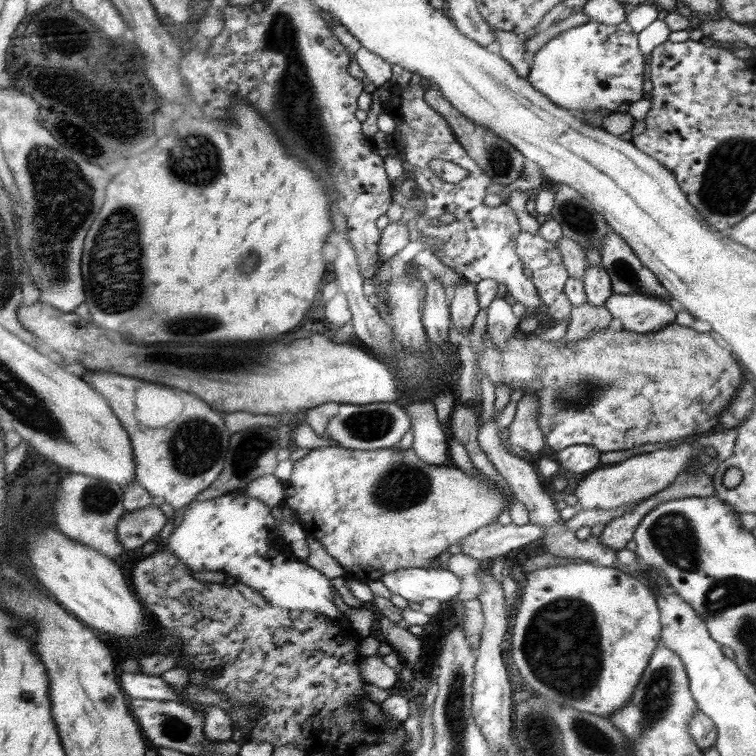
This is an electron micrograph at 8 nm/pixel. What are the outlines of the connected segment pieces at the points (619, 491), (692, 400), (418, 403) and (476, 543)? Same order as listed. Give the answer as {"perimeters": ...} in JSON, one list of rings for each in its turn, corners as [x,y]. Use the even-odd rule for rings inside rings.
{"perimeters":[[[[681,443],[673,448],[662,448],[656,452],[634,455],[624,461],[612,464],[601,464],[577,478],[574,496],[578,498],[579,510],[610,510],[623,504],[640,502],[668,488],[684,470],[690,458],[700,453],[700,448],[692,443]]],[[[671,322],[658,332],[648,332],[638,334],[623,329],[622,331],[614,331],[612,329],[601,328],[593,332],[588,338],[582,340],[574,340],[571,342],[551,342],[540,339],[536,332],[524,332],[519,328],[513,334],[512,338],[505,346],[495,346],[491,341],[489,334],[485,332],[484,349],[480,351],[479,359],[476,359],[480,366],[478,378],[486,375],[497,387],[498,385],[506,385],[511,388],[511,392],[520,388],[523,390],[524,396],[536,396],[539,402],[538,422],[544,435],[544,442],[552,450],[558,452],[573,446],[574,444],[586,444],[594,446],[600,453],[612,451],[626,451],[634,447],[640,447],[645,444],[667,443],[668,441],[682,439],[692,434],[700,434],[714,428],[717,424],[722,411],[732,402],[734,394],[738,392],[744,378],[742,377],[743,368],[737,362],[732,352],[724,350],[716,340],[712,338],[710,333],[696,332],[692,327],[687,327],[676,322]]],[[[414,400],[405,407],[414,436],[411,450],[431,465],[449,464],[449,445],[437,419],[435,405],[429,400]]],[[[493,522],[465,536],[458,544],[461,543],[462,553],[466,556],[487,562],[502,557],[514,548],[540,540],[544,535],[545,528],[530,522],[523,525]]]]}

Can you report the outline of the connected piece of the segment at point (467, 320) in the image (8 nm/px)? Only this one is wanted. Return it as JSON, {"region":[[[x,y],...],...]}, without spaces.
{"region":[[[463,279],[457,284],[454,299],[450,308],[449,317],[458,332],[469,335],[472,332],[472,323],[480,311],[478,296],[474,283]]]}

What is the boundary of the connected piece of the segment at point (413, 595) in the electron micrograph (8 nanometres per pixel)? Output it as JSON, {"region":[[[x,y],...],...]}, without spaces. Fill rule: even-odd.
{"region":[[[443,568],[398,569],[385,574],[381,581],[391,593],[418,603],[426,598],[452,600],[462,588],[462,579]]]}

